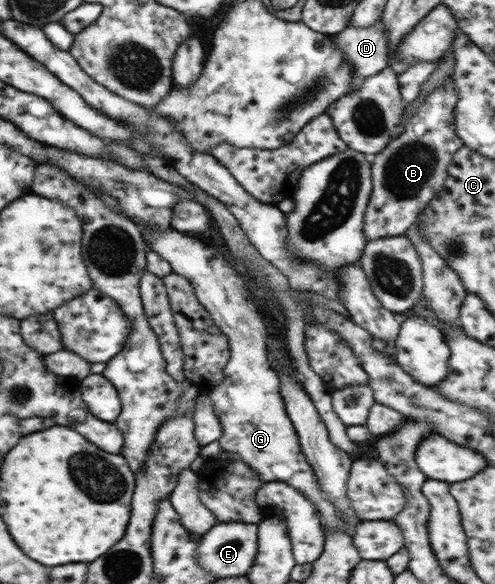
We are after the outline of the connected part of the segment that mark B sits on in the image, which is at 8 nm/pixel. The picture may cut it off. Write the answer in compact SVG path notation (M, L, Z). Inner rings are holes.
M449 73L443 83L439 83L417 107L415 116L409 117L401 134L389 141L389 144L372 157L372 192L364 214L364 234L370 242L381 238L404 235L408 229L417 224L427 204L435 198L435 194L443 189L447 180L447 168L451 166L453 154L464 146L455 130L455 107L459 100L457 87L453 83L452 73Z

